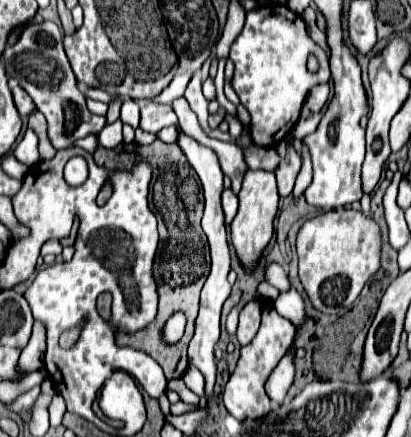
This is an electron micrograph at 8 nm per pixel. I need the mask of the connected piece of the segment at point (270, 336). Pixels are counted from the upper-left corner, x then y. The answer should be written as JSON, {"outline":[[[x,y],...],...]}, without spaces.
{"outline":[[[265,303],[263,305],[263,317],[261,317],[261,327],[255,335],[255,339],[241,347],[241,357],[237,361],[235,371],[231,373],[225,391],[223,391],[223,403],[227,407],[227,411],[237,419],[237,421],[247,421],[249,417],[257,419],[257,417],[265,417],[265,413],[269,413],[271,409],[271,399],[265,393],[265,381],[269,379],[269,375],[273,373],[273,369],[277,367],[277,363],[281,361],[281,357],[287,353],[287,349],[291,347],[295,337],[295,327],[291,321],[287,321],[285,317],[281,317],[277,313],[277,309],[273,307],[273,303]]]}

